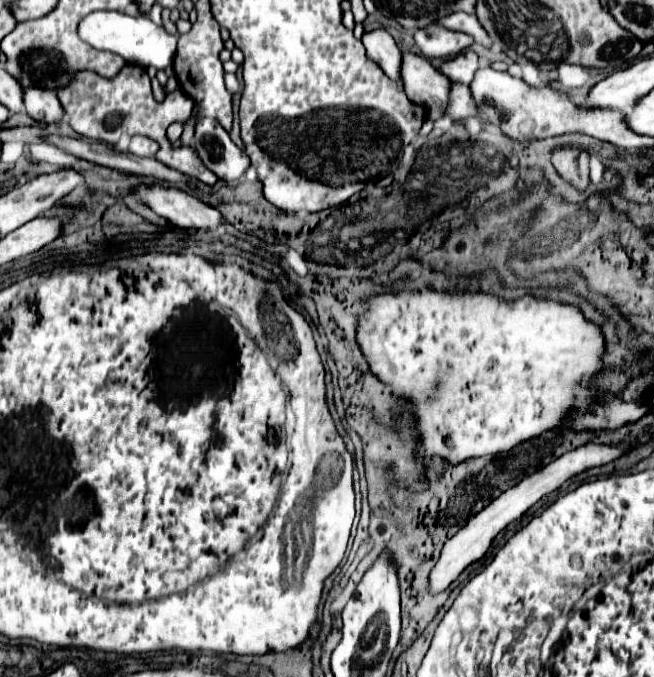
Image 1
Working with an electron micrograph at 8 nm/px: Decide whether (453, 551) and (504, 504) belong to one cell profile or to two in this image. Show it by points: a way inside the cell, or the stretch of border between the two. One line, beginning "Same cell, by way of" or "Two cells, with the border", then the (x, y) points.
Same cell, by way of (479, 528)

